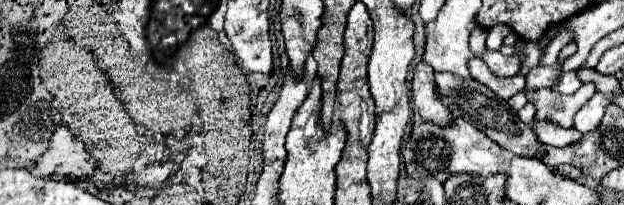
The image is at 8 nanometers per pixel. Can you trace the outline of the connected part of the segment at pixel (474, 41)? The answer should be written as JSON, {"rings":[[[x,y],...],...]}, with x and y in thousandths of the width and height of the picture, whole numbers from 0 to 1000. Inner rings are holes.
{"rings":[[[763,127],[753,166],[753,234],[760,263],[776,263],[779,254],[779,137]]]}

